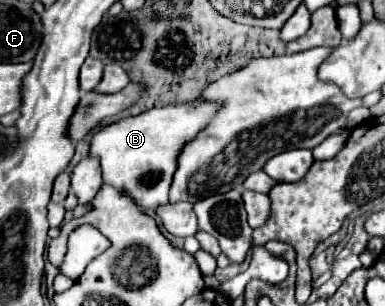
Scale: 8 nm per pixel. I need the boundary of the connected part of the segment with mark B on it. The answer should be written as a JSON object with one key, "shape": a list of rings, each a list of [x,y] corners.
{"shape":[[[190,100],[182,104],[168,104],[162,108],[146,110],[138,116],[122,118],[92,136],[90,156],[98,156],[102,164],[104,182],[120,188],[128,194],[142,210],[156,210],[168,204],[168,190],[176,170],[178,154],[186,142],[192,142],[200,134],[214,114],[222,108],[220,102]]]}

